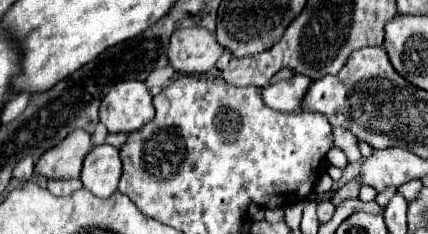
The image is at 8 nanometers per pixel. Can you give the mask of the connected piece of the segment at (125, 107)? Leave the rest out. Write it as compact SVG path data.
M126 80L106 94L100 106L100 122L108 132L136 132L154 118L152 96L144 82Z

